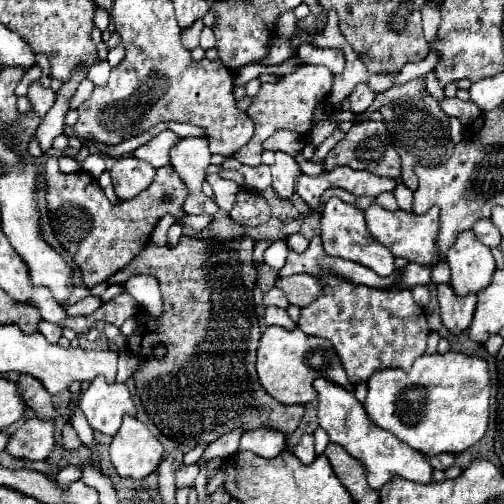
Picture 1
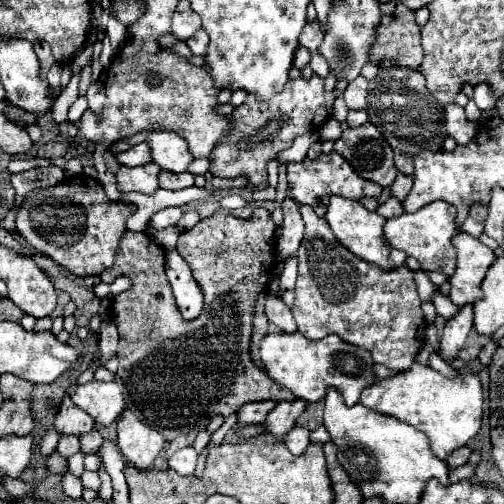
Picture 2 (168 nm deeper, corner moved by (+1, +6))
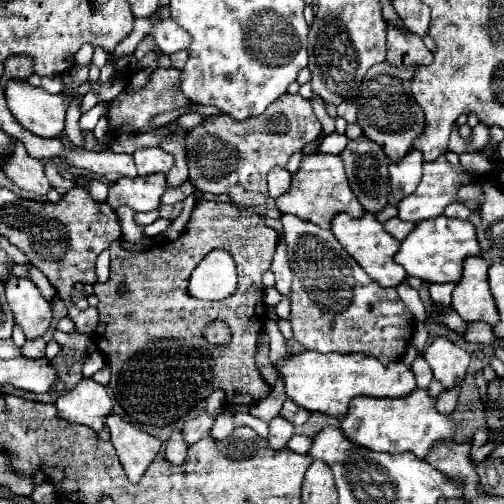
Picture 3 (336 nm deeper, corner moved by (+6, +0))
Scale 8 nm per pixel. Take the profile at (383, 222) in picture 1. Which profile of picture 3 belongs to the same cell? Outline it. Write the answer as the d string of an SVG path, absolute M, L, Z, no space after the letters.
M441 215L419 221L415 229L401 241L401 247L393 259L403 265L411 277L427 283L457 283L461 279L463 259L469 255L481 255L473 223Z

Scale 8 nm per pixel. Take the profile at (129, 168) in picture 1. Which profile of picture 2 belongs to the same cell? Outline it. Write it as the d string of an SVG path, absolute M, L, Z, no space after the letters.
M154 163L142 165L142 167L120 167L116 173L118 179L118 191L130 193L138 191L144 195L152 195L160 185L158 185L158 173L162 169Z

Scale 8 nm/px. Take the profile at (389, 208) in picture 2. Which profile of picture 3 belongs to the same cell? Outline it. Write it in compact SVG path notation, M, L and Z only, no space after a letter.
M391 217L389 221L383 223L383 227L385 227L387 233L391 233L395 239L401 241L401 239L415 227L415 223L405 223L405 221L401 221L399 217Z

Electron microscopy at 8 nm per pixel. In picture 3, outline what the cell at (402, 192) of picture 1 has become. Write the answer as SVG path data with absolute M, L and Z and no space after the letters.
M413 149L401 163L389 165L389 179L391 179L391 193L397 201L411 195L419 181L421 181L421 151Z

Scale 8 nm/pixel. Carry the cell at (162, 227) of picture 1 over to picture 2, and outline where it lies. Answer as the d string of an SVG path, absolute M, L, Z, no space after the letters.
M156 131L146 137L146 143L150 145L152 163L156 163L160 169L186 171L188 165L194 161L186 141L182 141L180 135L168 131Z

